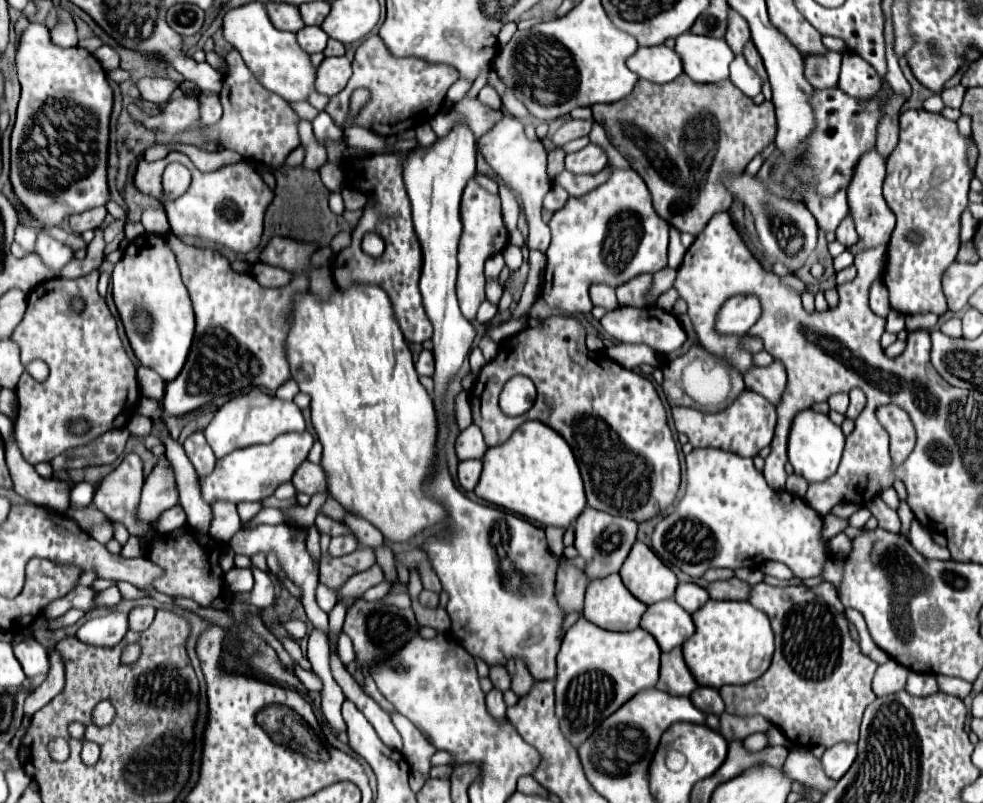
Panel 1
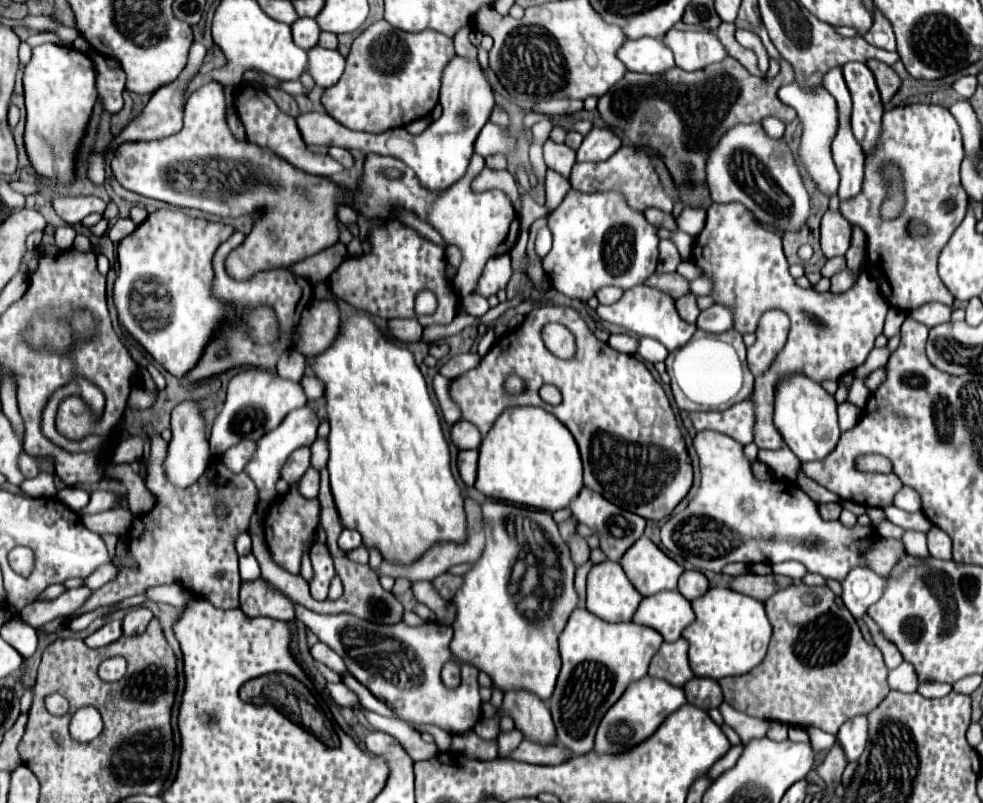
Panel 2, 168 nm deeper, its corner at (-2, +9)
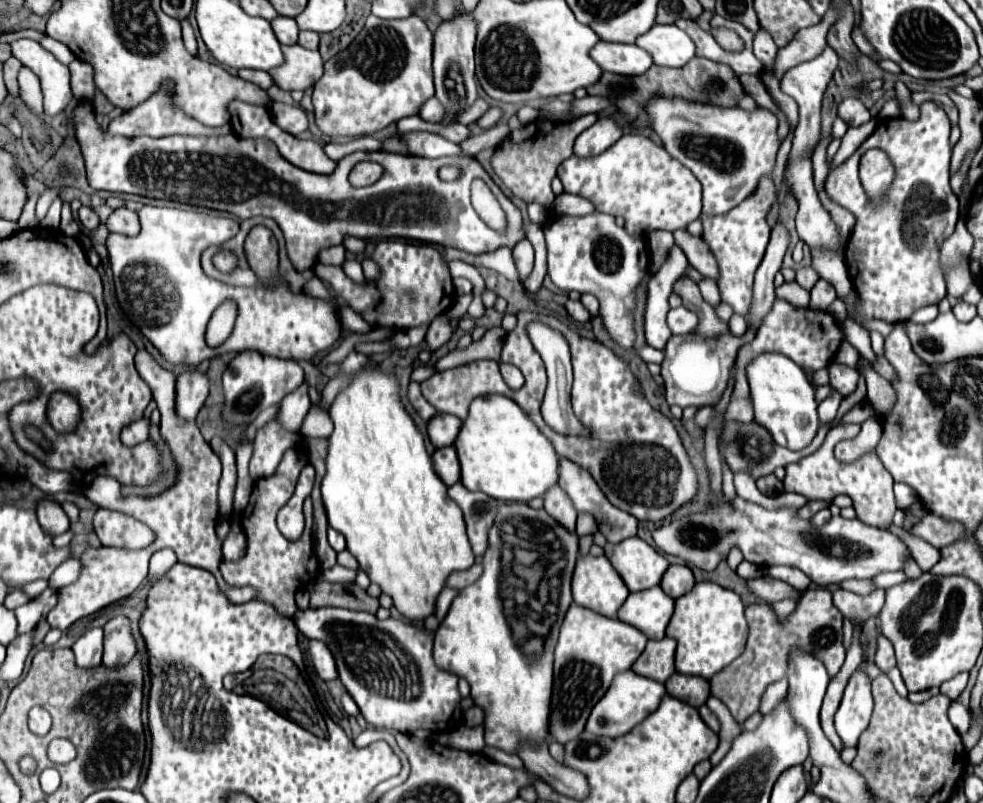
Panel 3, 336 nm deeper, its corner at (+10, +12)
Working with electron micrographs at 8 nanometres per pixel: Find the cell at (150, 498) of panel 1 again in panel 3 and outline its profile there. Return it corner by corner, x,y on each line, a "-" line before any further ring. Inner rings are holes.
194,369
176,379
176,417
190,423
196,421
200,407
208,397
208,377

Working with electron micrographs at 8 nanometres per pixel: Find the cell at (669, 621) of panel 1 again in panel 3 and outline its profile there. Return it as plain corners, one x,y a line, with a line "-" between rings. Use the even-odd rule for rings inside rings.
662,587
630,593
618,609
618,619
640,629
648,639
662,639
674,613
674,599

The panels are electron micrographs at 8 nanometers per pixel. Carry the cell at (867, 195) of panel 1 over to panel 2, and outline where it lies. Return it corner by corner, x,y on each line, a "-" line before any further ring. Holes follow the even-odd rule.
848,62
844,66
844,80
852,94
852,130
866,154
870,154
882,132
882,102
876,80
864,62

